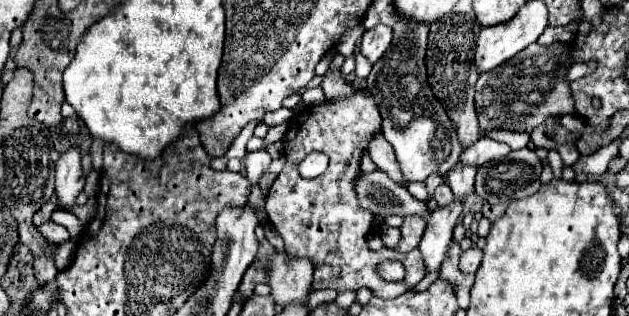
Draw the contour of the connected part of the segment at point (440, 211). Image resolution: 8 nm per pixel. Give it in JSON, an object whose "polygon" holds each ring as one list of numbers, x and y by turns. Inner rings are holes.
{"polygon":[[455,198,451,204,437,206,431,212,431,216,427,220,427,228,423,232,423,238,419,242,419,250,423,254,427,272,433,272,441,266,441,262,447,254,449,242,453,238,453,228,463,212,463,206,465,206,465,200]]}

